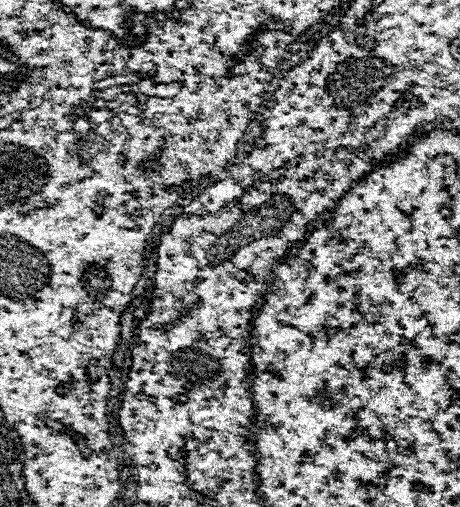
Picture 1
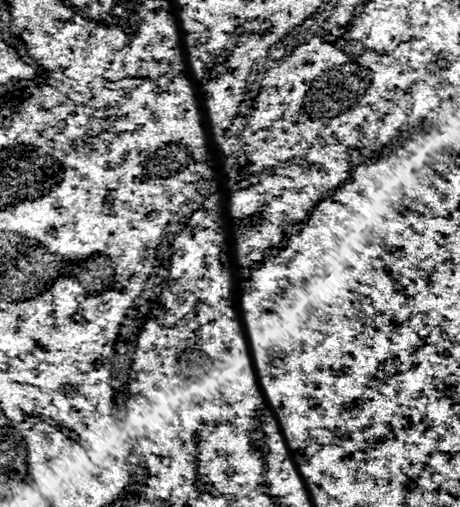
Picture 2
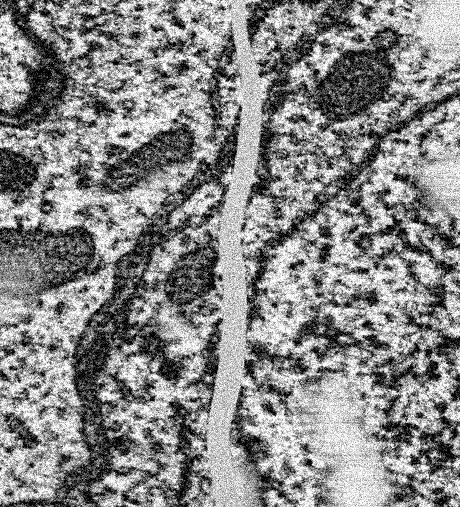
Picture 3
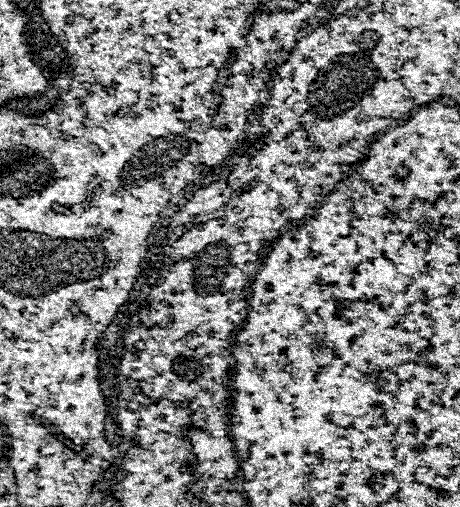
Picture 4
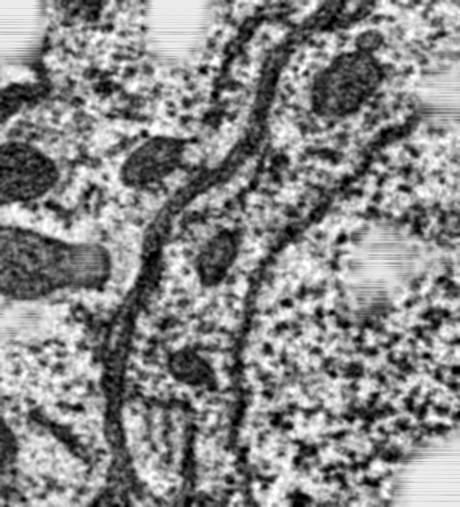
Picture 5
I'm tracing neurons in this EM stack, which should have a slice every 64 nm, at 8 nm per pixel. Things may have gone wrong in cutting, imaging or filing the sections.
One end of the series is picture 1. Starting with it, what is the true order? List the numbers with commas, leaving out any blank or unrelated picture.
1, 2, 5, 4, 3

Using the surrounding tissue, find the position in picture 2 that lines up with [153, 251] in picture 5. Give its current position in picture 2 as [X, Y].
[167, 249]

